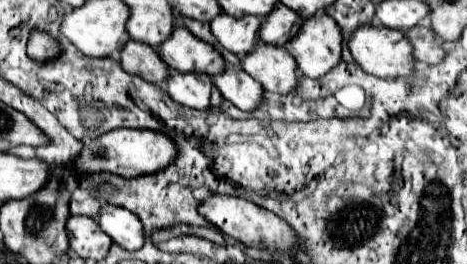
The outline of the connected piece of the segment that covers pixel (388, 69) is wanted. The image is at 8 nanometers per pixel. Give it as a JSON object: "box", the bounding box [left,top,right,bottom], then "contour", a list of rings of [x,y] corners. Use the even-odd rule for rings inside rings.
{"box":[349,24,415,78],"contour":[[[361,24],[355,28],[355,32],[351,34],[349,42],[349,52],[353,56],[353,60],[367,72],[373,74],[377,78],[397,78],[397,76],[407,76],[413,70],[415,60],[411,58],[411,44],[405,38],[403,32],[399,30],[391,30],[385,26],[371,26],[371,24]]]}

